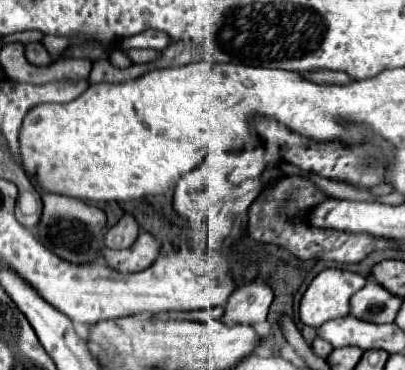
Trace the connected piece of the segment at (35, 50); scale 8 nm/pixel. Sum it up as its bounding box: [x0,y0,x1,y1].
[25,42,53,66]

